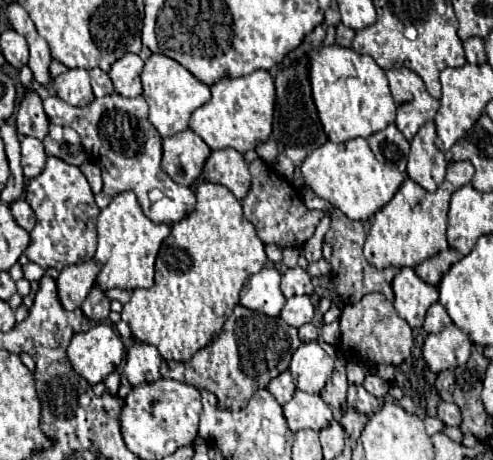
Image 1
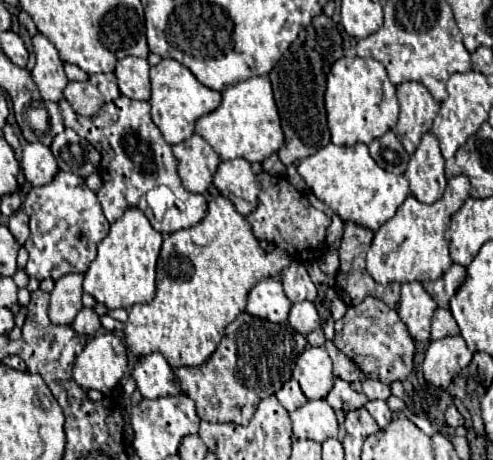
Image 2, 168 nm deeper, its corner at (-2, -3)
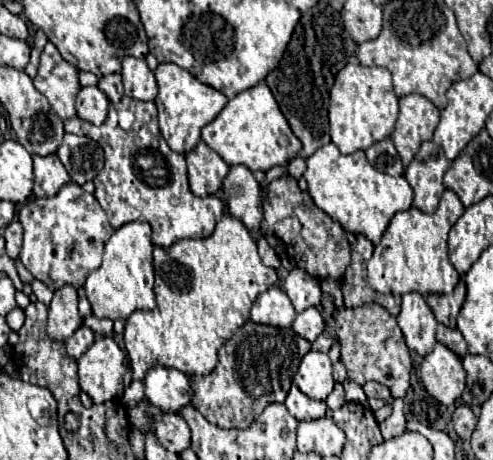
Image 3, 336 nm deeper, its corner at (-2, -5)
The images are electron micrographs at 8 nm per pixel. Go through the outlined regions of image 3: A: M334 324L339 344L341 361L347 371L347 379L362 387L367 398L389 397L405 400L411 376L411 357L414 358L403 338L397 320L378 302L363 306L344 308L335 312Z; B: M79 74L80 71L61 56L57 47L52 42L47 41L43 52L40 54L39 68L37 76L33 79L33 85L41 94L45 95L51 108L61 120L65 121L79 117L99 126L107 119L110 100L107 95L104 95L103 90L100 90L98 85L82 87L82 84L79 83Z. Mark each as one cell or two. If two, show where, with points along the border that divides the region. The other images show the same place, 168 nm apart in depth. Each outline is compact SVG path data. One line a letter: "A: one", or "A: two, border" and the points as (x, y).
A: two, border (361, 386), (370, 380), (378, 381), (387, 388), (391, 395)
B: two, border (82, 87), (75, 94), (76, 116)

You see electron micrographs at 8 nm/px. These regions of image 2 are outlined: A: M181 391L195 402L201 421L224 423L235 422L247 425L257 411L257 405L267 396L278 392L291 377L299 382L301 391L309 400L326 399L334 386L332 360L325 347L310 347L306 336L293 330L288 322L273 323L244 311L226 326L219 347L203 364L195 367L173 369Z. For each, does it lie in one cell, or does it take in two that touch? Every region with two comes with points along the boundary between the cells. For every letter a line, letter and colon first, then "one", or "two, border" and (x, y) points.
A: two, border (308, 345), (296, 358), (292, 367), (292, 376)

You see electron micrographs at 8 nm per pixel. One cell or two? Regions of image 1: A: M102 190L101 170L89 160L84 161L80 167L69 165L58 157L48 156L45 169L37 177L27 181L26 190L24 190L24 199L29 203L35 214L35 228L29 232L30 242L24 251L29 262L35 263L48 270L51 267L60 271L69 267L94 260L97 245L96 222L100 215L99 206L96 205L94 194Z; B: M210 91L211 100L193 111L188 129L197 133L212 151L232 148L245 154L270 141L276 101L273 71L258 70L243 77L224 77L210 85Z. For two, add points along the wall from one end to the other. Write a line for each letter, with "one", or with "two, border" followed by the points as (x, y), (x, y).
A: two, border (80, 167), (86, 181), (93, 194)
B: one

